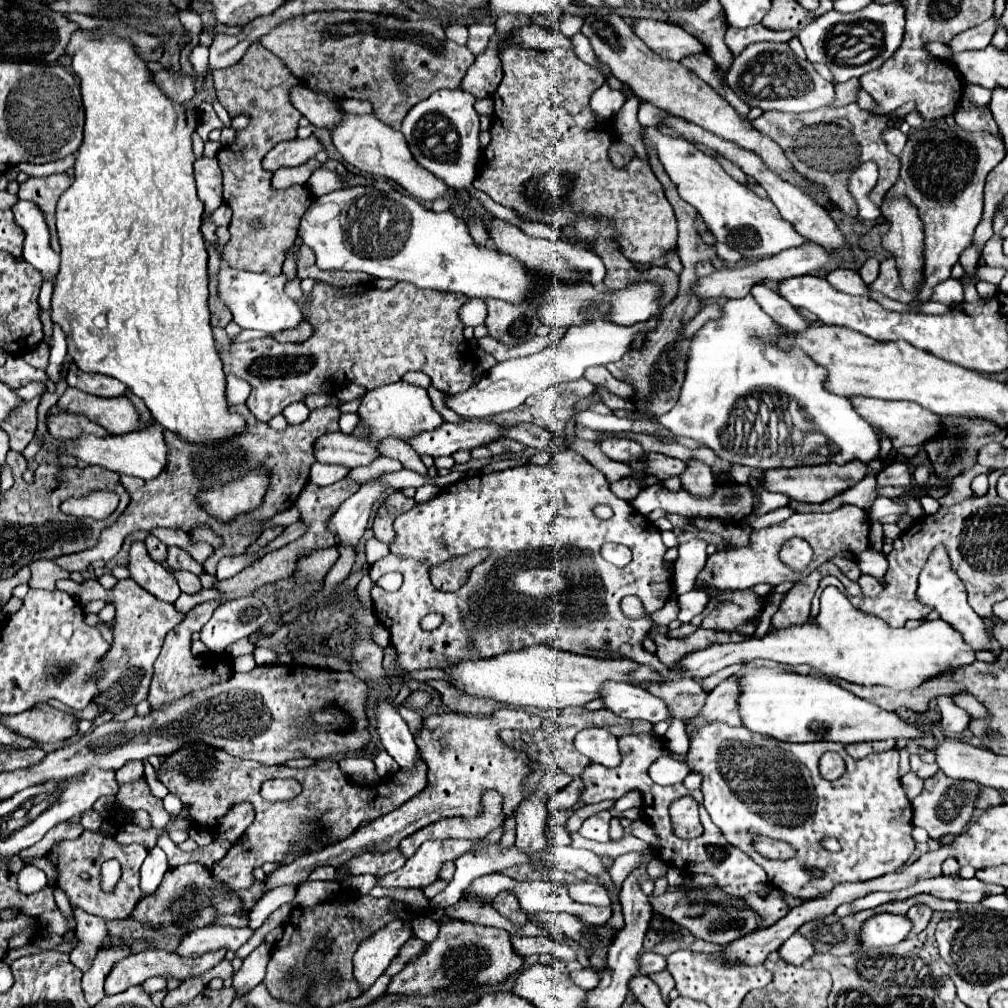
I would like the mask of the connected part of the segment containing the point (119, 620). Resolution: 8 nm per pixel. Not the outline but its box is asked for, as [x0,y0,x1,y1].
[56,579,184,713]

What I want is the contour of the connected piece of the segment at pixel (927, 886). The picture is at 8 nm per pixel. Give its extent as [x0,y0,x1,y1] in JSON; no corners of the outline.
[888,877,1006,903]

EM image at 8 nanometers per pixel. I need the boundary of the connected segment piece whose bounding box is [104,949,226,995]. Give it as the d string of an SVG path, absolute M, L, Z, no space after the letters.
M148 949L148 951L142 951L138 955L128 955L126 959L120 959L120 963L116 963L112 967L112 971L108 973L108 979L104 983L104 993L106 995L116 995L116 993L122 993L126 991L128 987L132 985L140 985L144 983L148 977L156 977L156 975L162 975L166 979L170 977L178 977L180 981L184 981L186 977L192 977L192 975L200 975L208 969L212 969L216 963L220 963L222 959L226 957L226 951L210 951L208 955L202 955L200 959L190 959L190 957L178 957L174 953L168 953L168 951L162 951L162 949Z

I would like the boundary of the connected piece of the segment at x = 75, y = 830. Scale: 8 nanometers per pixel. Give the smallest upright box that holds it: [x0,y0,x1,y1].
[36,823,84,857]

